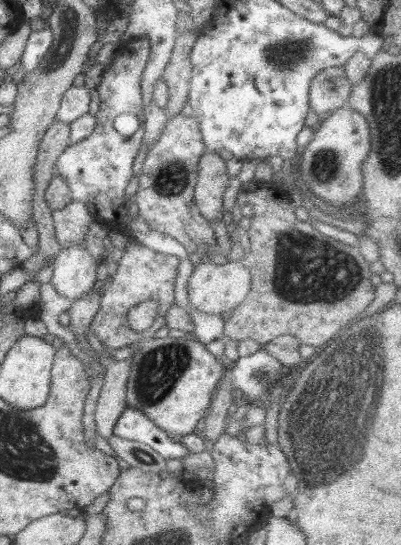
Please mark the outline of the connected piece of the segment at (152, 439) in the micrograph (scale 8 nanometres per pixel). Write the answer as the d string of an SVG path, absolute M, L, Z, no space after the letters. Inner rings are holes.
M127 406L118 418L113 433L124 439L149 445L164 459L183 461L189 457L189 451L179 438L167 434L153 421L150 421L143 411L135 407Z

